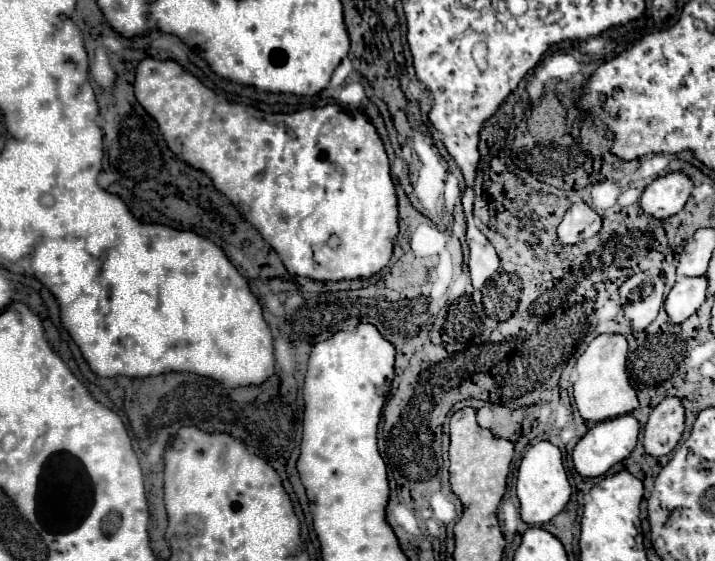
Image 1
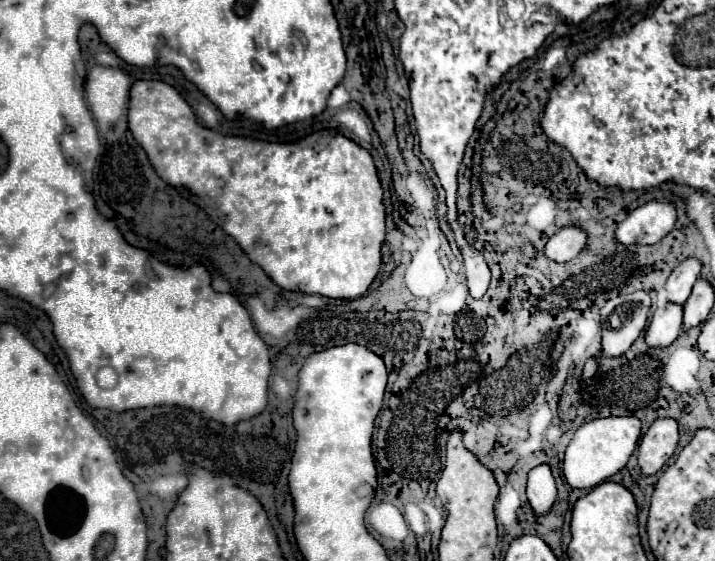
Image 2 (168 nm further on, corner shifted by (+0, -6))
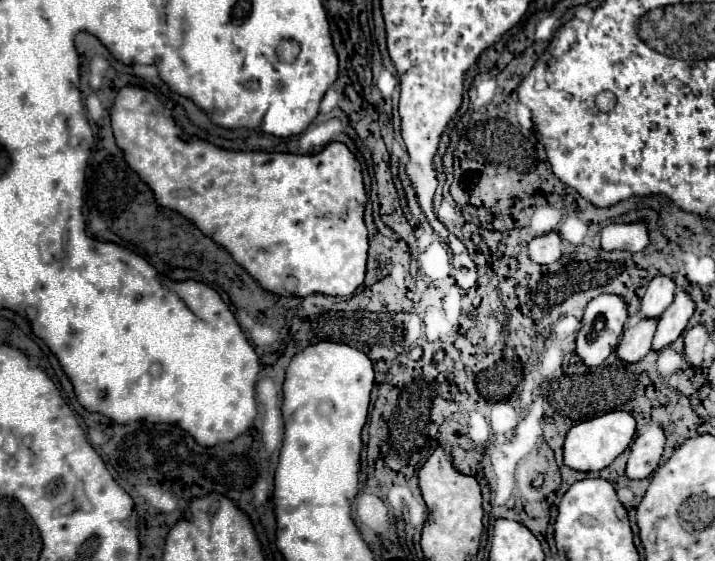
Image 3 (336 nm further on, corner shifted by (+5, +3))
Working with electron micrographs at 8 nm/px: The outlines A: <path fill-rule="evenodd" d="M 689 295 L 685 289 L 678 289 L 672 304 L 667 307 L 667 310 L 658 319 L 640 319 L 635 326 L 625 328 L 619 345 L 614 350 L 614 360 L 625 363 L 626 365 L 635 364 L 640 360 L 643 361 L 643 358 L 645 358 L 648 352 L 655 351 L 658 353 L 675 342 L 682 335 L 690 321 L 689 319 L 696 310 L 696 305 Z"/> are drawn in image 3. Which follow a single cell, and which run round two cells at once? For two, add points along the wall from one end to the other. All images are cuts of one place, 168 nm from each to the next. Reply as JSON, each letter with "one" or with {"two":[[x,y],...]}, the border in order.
{"A":{"two":[[658,319],[652,335],[652,350]]}}

